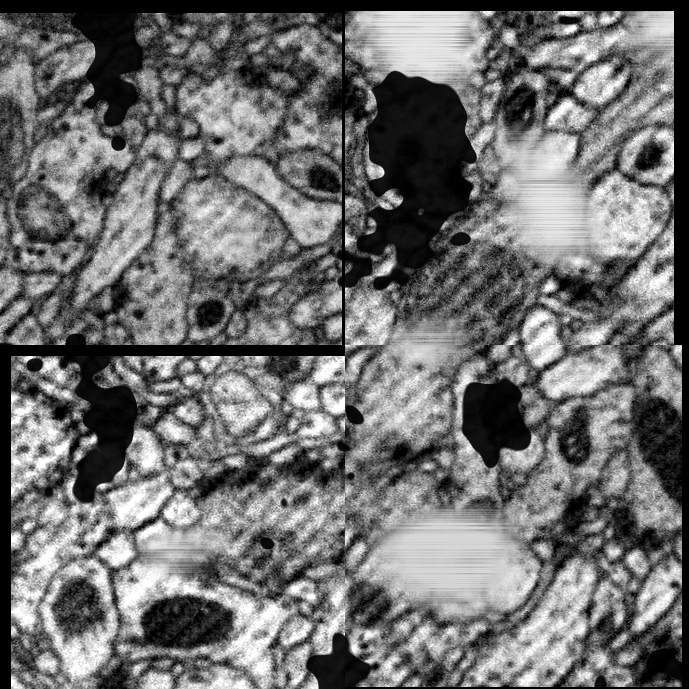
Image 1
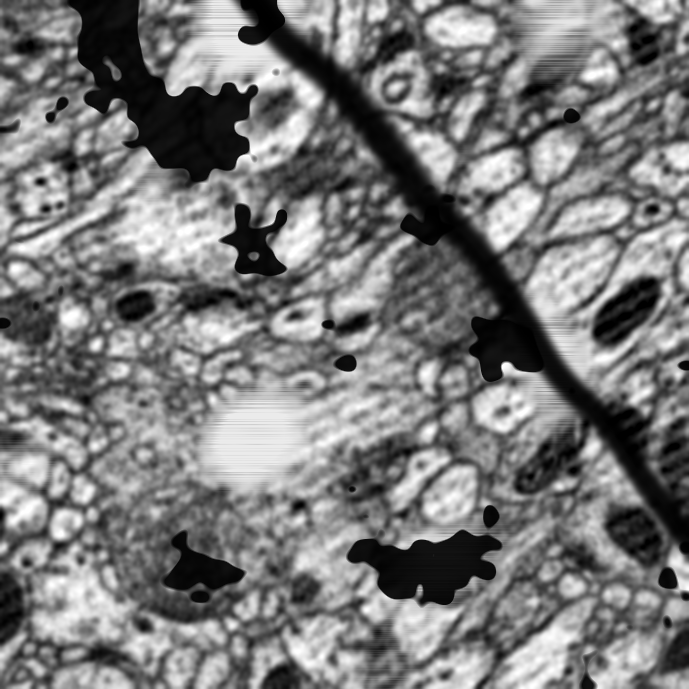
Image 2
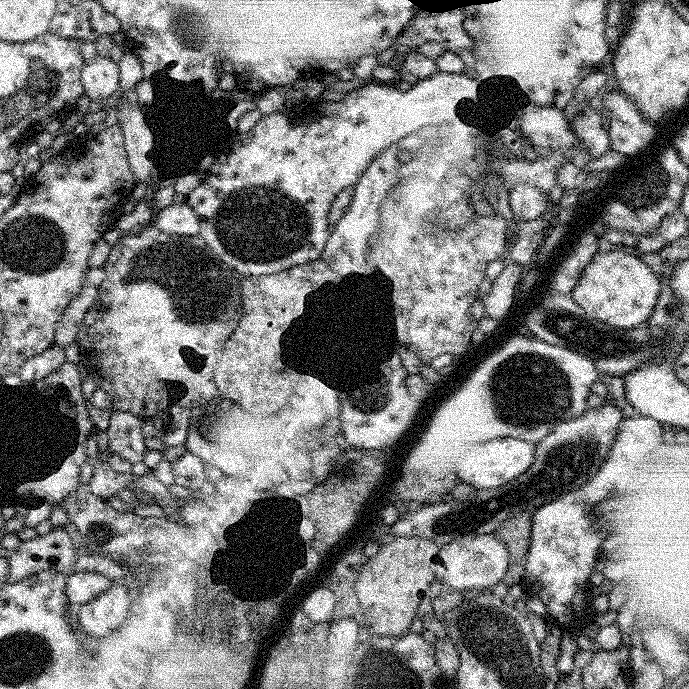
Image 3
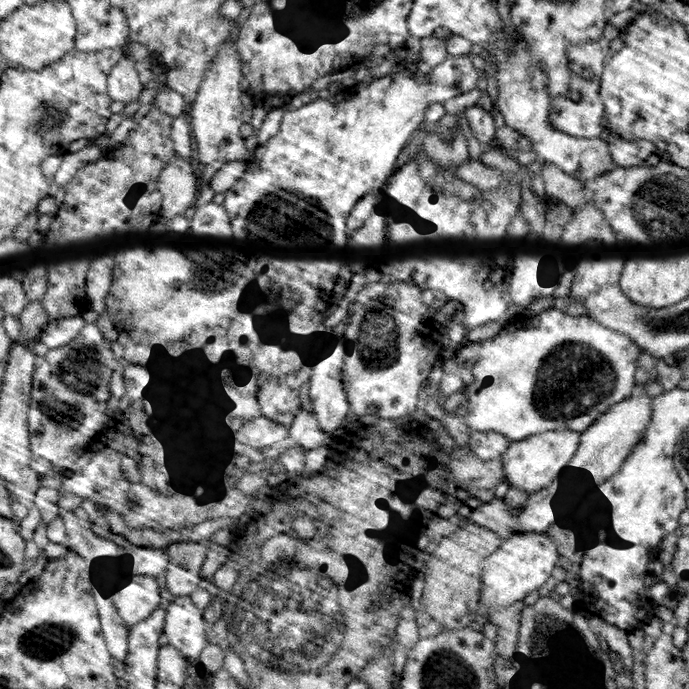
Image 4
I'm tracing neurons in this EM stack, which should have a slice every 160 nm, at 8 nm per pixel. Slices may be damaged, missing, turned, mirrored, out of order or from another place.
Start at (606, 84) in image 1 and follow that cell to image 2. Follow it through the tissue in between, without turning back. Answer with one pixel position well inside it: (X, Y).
(555, 148)

